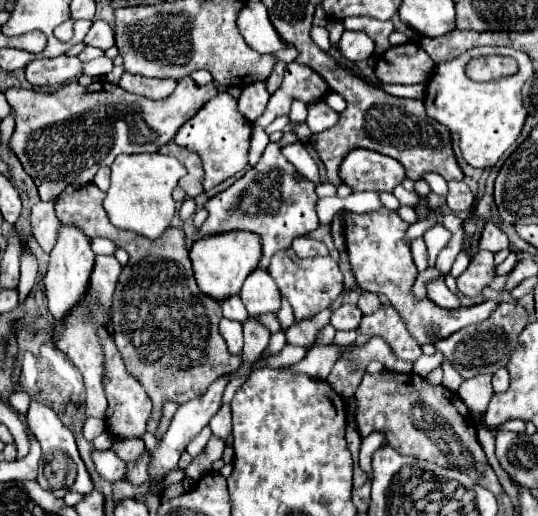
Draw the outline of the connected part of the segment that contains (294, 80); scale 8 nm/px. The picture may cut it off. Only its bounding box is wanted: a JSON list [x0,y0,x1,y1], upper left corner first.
[254,63,328,127]

